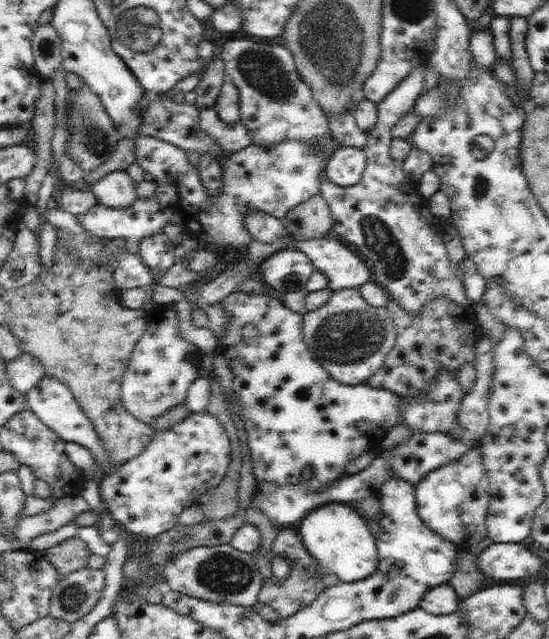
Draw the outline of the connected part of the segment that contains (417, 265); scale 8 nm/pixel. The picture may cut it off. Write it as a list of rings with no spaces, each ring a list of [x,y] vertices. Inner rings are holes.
[[[421,64],[414,68],[414,70],[406,77],[402,79],[402,82],[392,91],[390,94],[386,95],[386,98],[377,104],[377,123],[368,133],[366,137],[366,144],[364,149],[365,155],[367,156],[367,165],[362,175],[361,182],[355,184],[354,186],[338,186],[334,184],[326,175],[325,175],[325,166],[322,170],[322,174],[319,176],[321,178],[321,187],[320,193],[322,197],[326,200],[328,207],[330,208],[332,217],[333,217],[333,228],[331,231],[338,235],[338,240],[344,244],[350,246],[355,252],[365,261],[369,261],[370,267],[374,268],[373,279],[378,282],[378,284],[389,294],[390,300],[398,303],[402,308],[406,309],[410,314],[417,315],[419,310],[427,303],[430,302],[433,298],[446,297],[451,301],[457,302],[458,304],[467,304],[468,298],[465,295],[465,288],[463,282],[454,275],[452,271],[452,265],[450,265],[450,258],[448,258],[448,253],[446,249],[446,243],[444,243],[444,228],[446,222],[442,218],[436,217],[428,206],[427,200],[422,198],[421,194],[417,189],[417,180],[406,176],[406,173],[403,171],[402,165],[398,164],[392,157],[390,152],[391,142],[393,139],[392,128],[396,126],[396,123],[405,115],[407,115],[411,110],[413,110],[416,99],[421,95],[422,87],[424,86],[424,75],[425,70],[427,69],[428,64]]]

